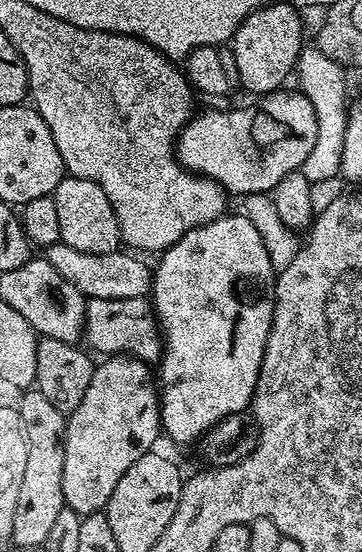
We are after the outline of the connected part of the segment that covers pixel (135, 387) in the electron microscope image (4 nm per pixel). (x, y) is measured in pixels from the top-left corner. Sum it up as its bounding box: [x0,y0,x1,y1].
[61,355,161,515]

